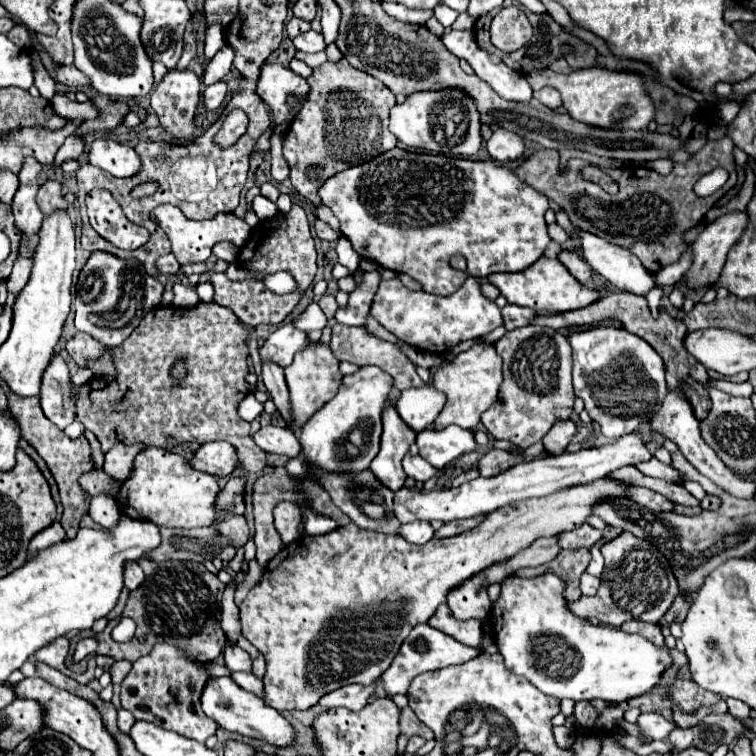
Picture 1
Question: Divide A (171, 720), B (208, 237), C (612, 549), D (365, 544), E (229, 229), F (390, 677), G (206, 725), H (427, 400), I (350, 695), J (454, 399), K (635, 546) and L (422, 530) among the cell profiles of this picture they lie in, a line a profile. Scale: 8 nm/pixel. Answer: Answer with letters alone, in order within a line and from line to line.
A G
B E
C K
D
F
H
I
J
L

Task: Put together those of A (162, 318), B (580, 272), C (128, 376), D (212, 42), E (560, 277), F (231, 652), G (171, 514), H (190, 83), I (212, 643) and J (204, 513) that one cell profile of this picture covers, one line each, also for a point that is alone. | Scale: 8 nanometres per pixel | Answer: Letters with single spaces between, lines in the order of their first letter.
A C
B
D
E
F
G J
H
I

